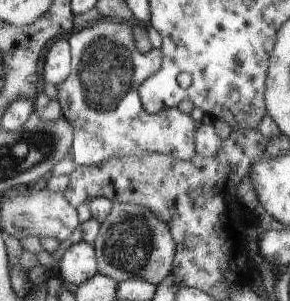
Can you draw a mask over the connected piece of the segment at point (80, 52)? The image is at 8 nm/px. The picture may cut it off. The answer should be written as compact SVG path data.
M108 17L91 27L84 25L81 30L74 30L66 39L71 47L71 71L56 89L62 115L74 129L72 151L78 166L93 166L110 156L161 153L188 161L196 155L196 127L191 114L183 113L178 107L151 114L142 105L139 87L160 71L163 56L160 47L140 53L133 27L127 21Z

